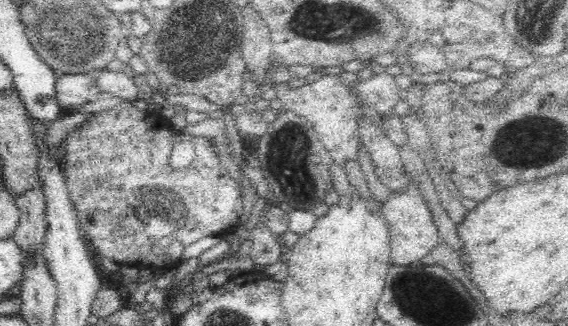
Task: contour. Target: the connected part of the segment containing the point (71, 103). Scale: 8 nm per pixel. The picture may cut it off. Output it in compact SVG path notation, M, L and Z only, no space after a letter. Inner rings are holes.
M92 73L62 75L55 88L58 105L67 113L94 101L102 90L96 79Z

